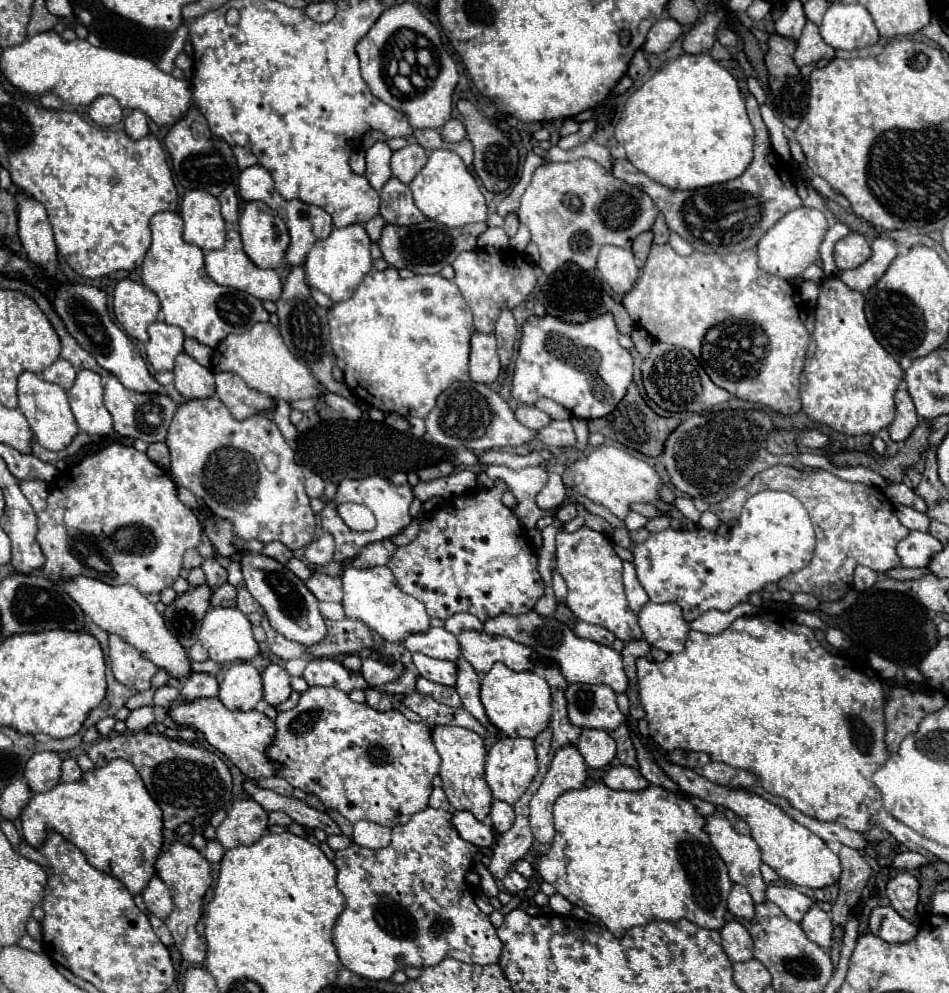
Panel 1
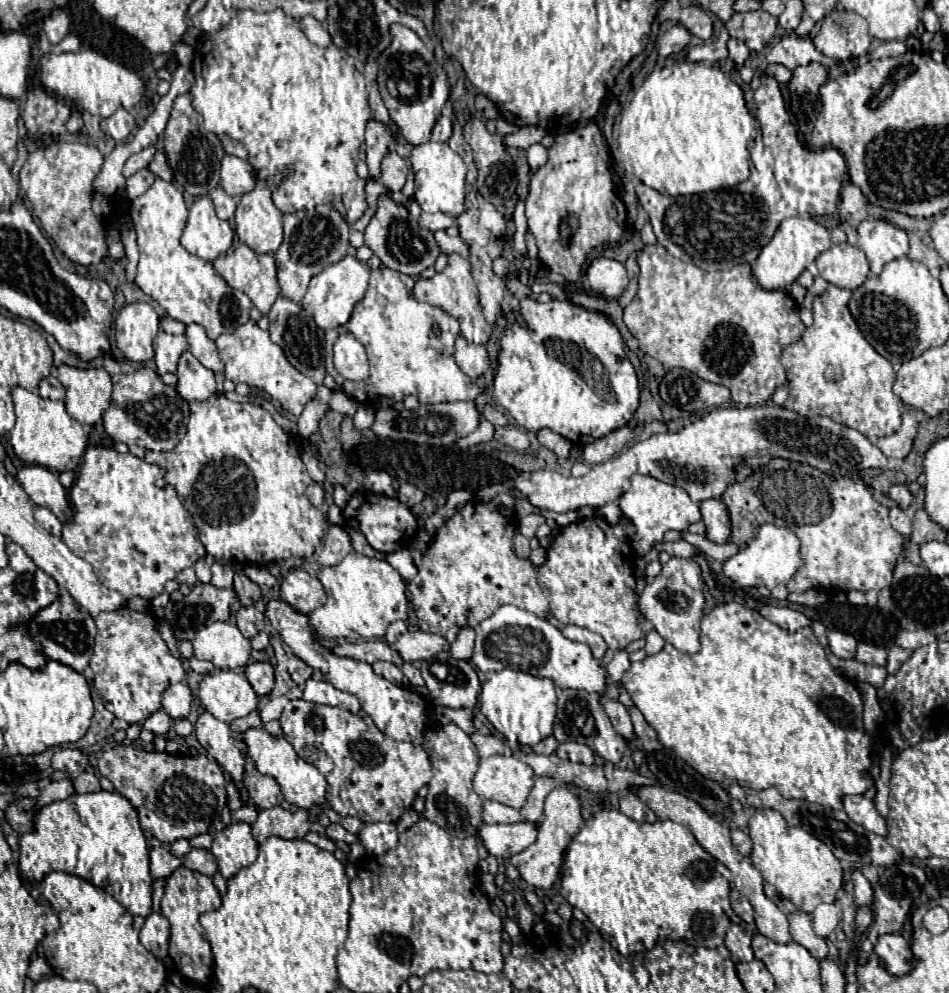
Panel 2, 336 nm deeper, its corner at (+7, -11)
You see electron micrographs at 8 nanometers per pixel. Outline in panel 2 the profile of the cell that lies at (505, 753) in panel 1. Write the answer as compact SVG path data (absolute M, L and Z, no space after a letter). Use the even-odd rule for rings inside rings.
M491 755L481 759L473 779L475 793L513 809L521 809L535 783L533 769L513 755Z

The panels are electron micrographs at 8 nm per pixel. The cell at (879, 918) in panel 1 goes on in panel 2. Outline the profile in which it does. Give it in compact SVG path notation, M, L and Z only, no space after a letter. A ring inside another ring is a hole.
M897 933L881 935L875 945L875 955L881 959L883 967L895 977L907 975L913 969L911 945Z

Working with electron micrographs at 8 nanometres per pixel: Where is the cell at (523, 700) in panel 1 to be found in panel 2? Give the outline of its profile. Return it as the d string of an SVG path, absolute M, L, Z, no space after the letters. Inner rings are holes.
M503 669L493 673L489 681L483 683L481 691L481 713L491 721L491 725L503 733L507 743L519 745L537 745L545 737L553 735L553 719L555 719L555 683L545 677L533 677L523 671Z

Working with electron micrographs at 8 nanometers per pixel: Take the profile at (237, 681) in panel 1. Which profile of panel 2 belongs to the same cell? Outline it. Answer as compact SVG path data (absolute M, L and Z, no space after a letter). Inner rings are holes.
M213 671L199 685L203 707L217 719L231 723L257 709L257 693L251 683L235 671Z

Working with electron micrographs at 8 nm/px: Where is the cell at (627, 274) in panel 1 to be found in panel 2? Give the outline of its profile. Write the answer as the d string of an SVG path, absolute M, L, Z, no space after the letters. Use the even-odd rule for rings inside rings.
M607 257L591 261L591 265L587 267L587 281L591 283L591 289L595 293L607 299L617 299L629 283L623 263Z

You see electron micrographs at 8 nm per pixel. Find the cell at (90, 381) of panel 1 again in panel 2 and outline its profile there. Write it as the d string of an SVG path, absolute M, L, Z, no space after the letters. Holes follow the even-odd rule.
M57 367L57 379L65 387L65 407L83 425L95 425L111 401L111 377L103 367Z

